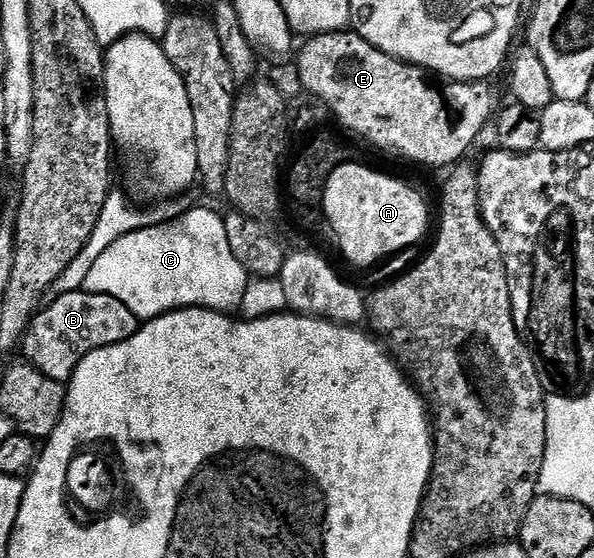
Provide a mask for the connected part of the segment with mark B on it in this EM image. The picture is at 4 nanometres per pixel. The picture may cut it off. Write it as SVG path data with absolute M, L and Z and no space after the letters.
M79 290L54 298L50 303L46 311L38 310L33 316L23 338L24 358L60 383L73 378L73 370L87 353L127 341L143 326L127 305L103 293Z

